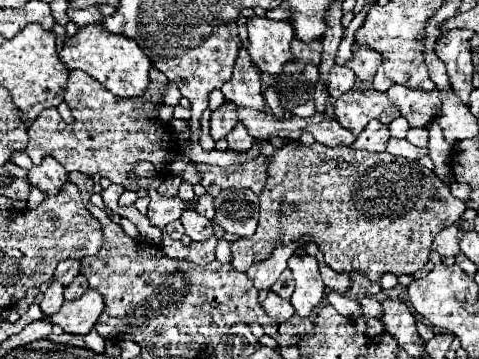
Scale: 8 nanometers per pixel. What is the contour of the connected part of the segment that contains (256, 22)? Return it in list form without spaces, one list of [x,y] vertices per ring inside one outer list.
[[[261,16],[247,18],[249,30],[249,54],[261,72],[279,74],[283,64],[293,60],[291,40],[293,28],[283,20],[269,20]]]

